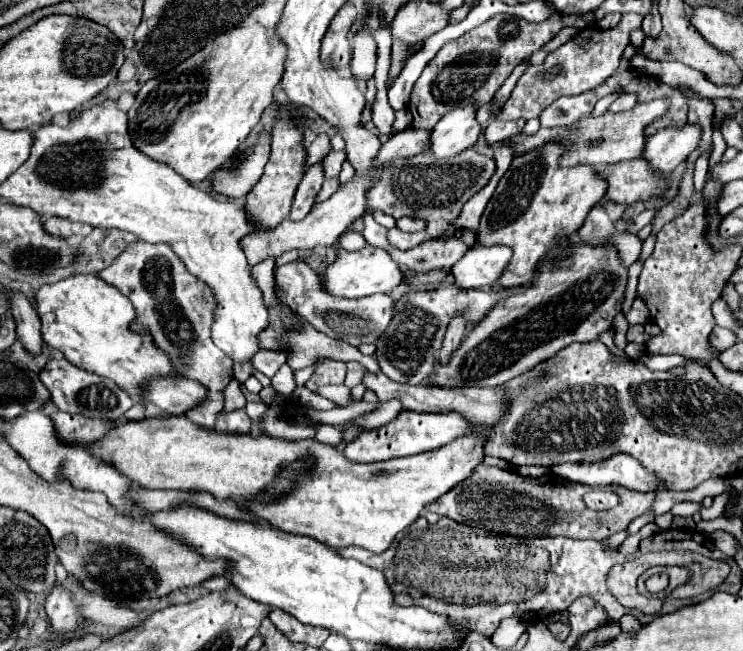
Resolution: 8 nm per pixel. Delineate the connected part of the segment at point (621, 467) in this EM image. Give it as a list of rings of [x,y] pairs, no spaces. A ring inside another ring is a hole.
[[[616,454],[592,466],[576,463],[556,465],[551,471],[563,480],[588,486],[616,484],[644,494],[658,492],[660,488],[660,482],[656,482],[656,478],[652,478],[652,474],[648,474],[644,466],[640,466],[640,462],[636,462],[628,454]]]

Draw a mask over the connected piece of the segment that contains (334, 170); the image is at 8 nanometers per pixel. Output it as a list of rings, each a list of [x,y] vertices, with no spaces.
[[[332,150],[326,160],[324,160],[324,172],[326,172],[326,178],[332,178],[332,176],[338,176],[340,170],[342,170],[342,162],[346,160],[346,152],[336,152]]]

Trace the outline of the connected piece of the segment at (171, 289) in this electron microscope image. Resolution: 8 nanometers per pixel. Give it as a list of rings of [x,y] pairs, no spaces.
[[[134,242],[116,258],[112,266],[104,268],[98,276],[104,282],[116,286],[134,304],[138,326],[152,334],[156,346],[172,354],[176,370],[180,370],[182,376],[194,378],[208,388],[206,402],[190,410],[186,416],[194,424],[206,430],[214,430],[216,418],[224,406],[224,388],[232,380],[232,360],[220,348],[216,348],[210,338],[214,310],[210,288],[192,276],[184,262],[180,262],[180,258],[168,250],[170,248],[164,244]]]

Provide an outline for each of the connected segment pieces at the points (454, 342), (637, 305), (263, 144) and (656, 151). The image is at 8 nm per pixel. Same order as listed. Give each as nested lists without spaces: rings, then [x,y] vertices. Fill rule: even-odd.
[[[452,318],[452,322],[448,324],[446,336],[444,336],[444,344],[438,356],[438,362],[448,362],[448,356],[460,346],[464,334],[466,334],[466,318]]]
[[[640,298],[634,300],[630,312],[626,314],[626,320],[628,320],[628,324],[642,324],[642,326],[648,322],[648,308],[644,306],[644,302]]]
[[[262,132],[256,144],[246,148],[242,154],[234,154],[228,162],[232,168],[214,170],[212,190],[226,198],[246,198],[248,190],[260,180],[260,174],[268,162],[270,154],[270,134]]]
[[[688,122],[680,130],[660,130],[648,138],[644,158],[664,174],[672,172],[698,148],[700,136],[702,128]]]

